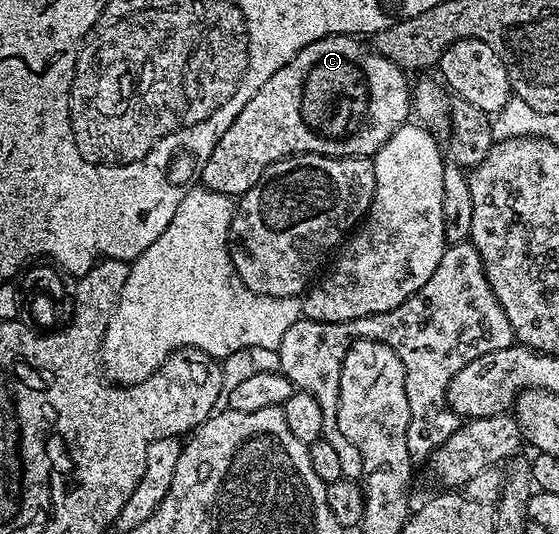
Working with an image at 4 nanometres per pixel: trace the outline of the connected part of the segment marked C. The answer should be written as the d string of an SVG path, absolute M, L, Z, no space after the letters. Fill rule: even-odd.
M336 33L333 37L317 39L306 45L301 51L297 51L295 57L289 59L289 63L285 63L285 67L281 67L281 71L274 73L265 83L265 87L261 87L261 91L257 91L257 95L253 95L253 99L249 99L249 103L245 103L245 107L241 107L241 115L237 115L237 119L233 119L229 131L225 131L225 135L219 137L217 147L209 155L207 162L201 166L202 188L223 193L232 199L238 198L247 193L249 187L253 187L259 182L265 167L269 167L274 161L279 161L282 157L292 157L295 153L316 153L326 157L374 158L376 151L389 139L389 135L393 135L393 131L397 131L408 120L411 113L411 91L409 80L407 81L408 74L404 70L398 69L392 61L375 52L374 48L367 46L366 49L359 41L362 40L358 36Z

